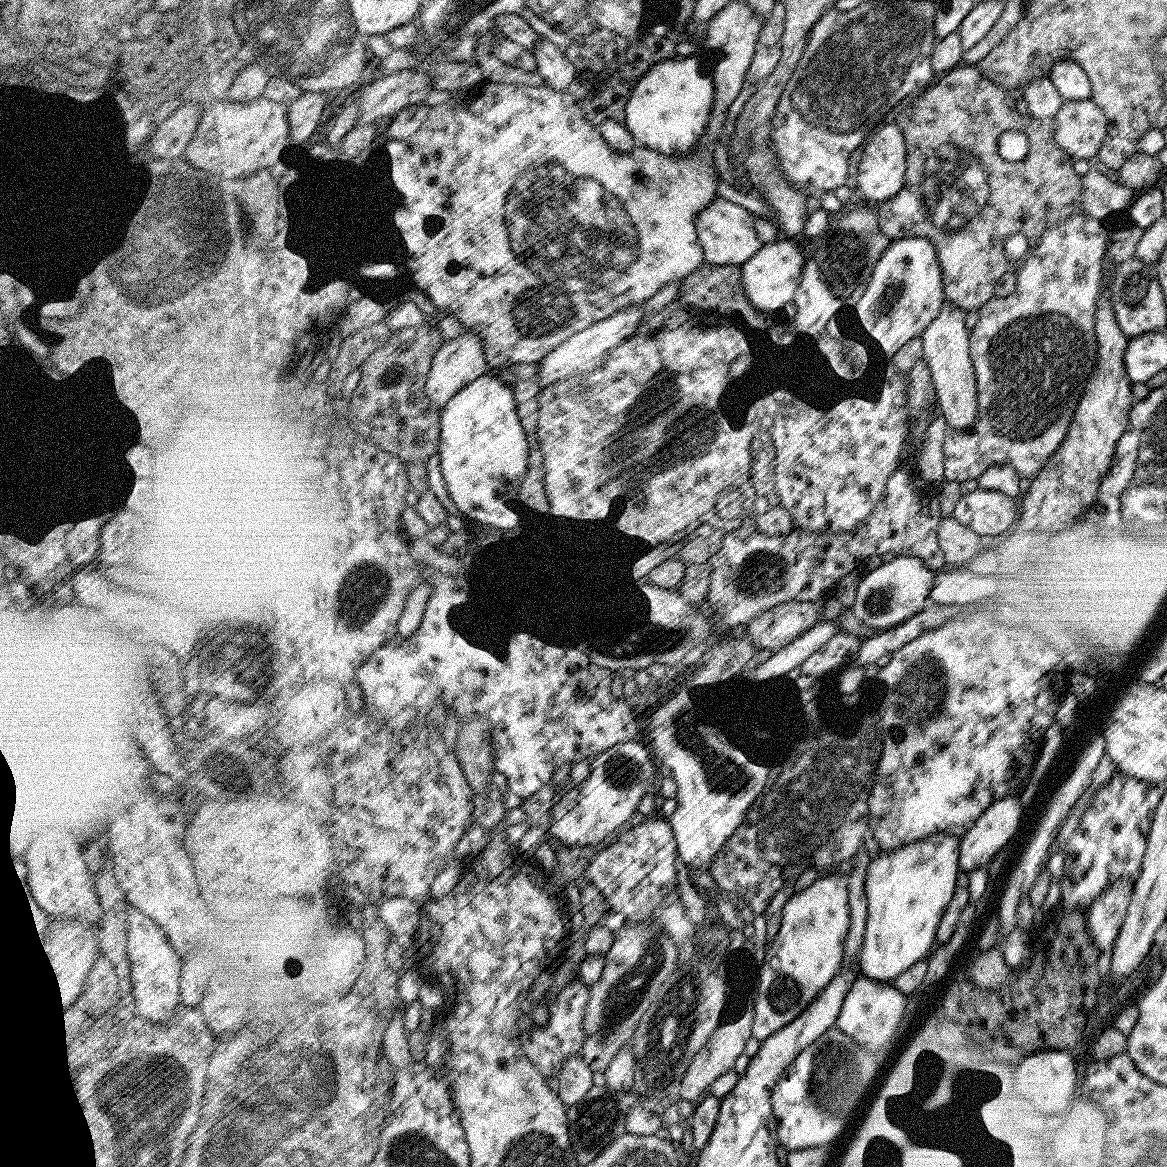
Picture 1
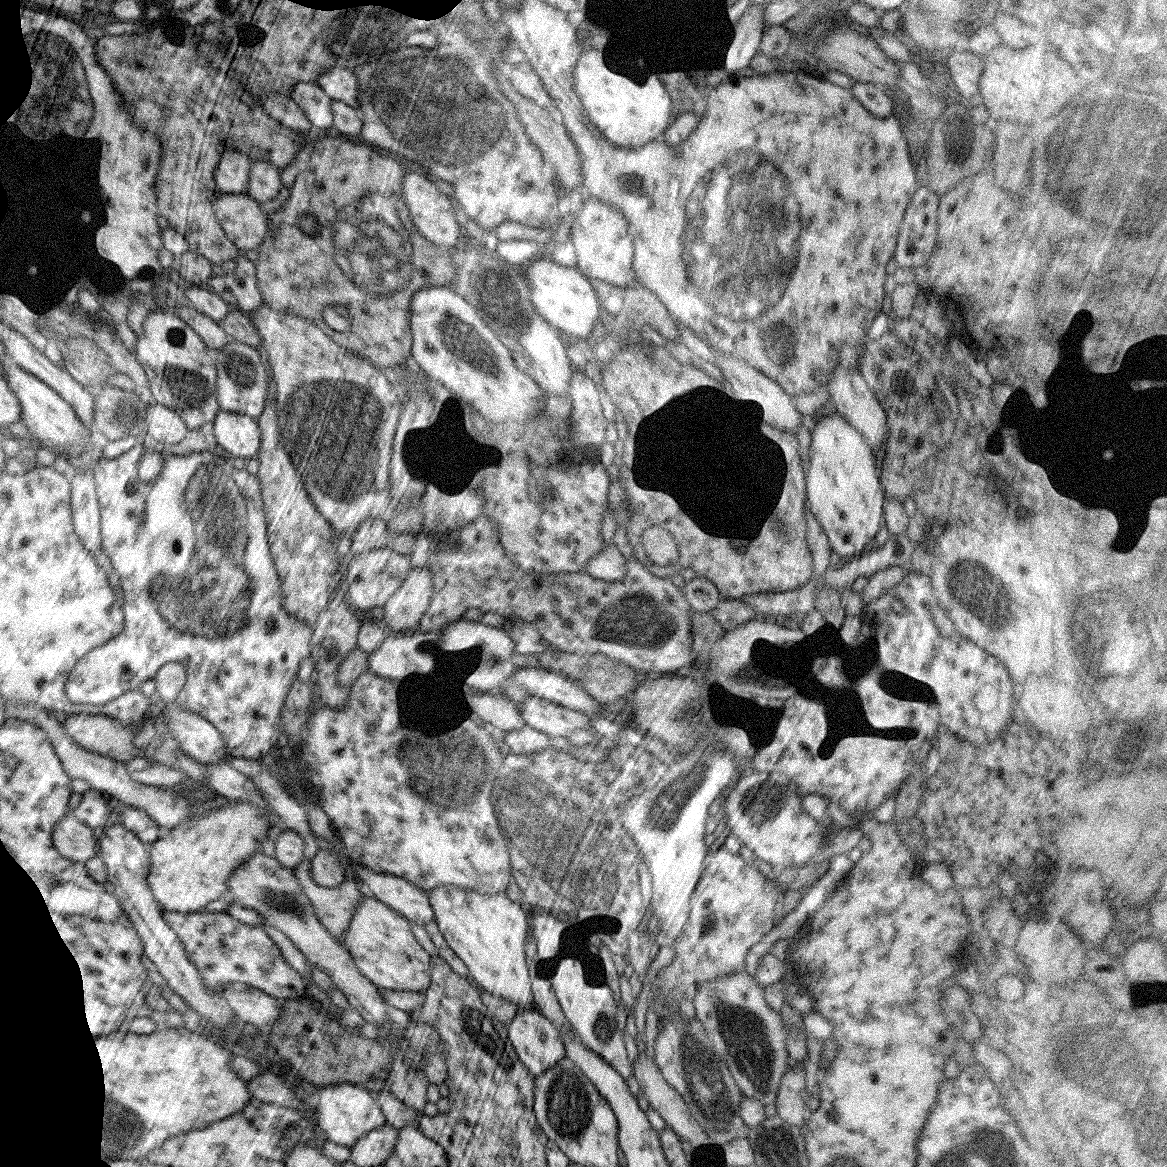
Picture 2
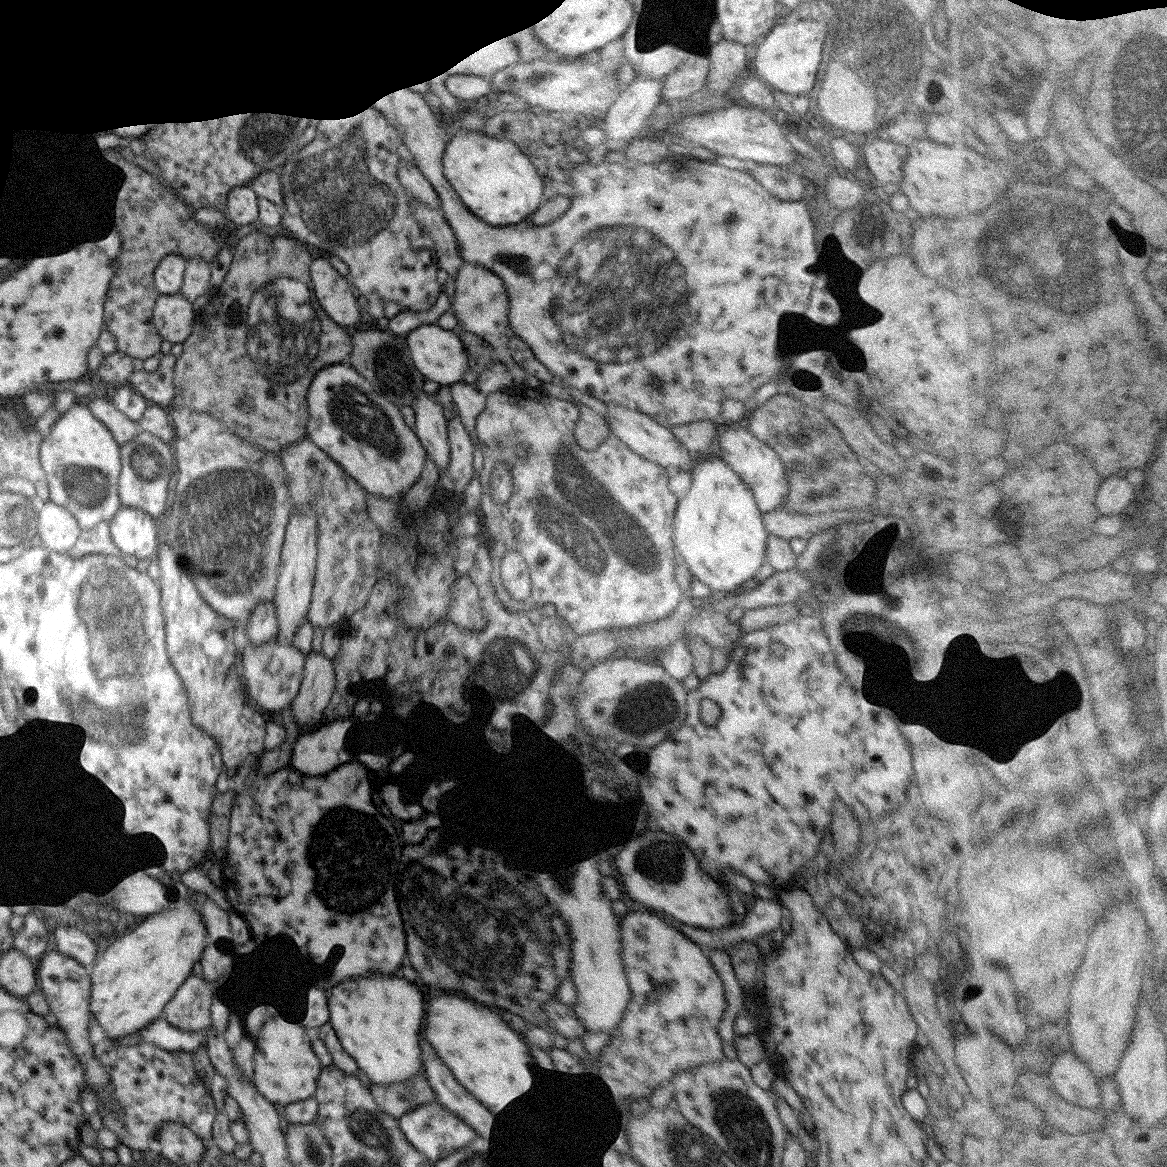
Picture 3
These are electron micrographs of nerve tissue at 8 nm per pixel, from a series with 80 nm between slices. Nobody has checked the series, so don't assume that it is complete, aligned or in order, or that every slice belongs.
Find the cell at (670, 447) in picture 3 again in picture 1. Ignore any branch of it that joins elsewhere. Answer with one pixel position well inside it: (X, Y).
(586, 348)

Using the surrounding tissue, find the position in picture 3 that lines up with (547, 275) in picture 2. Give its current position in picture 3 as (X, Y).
(428, 338)

